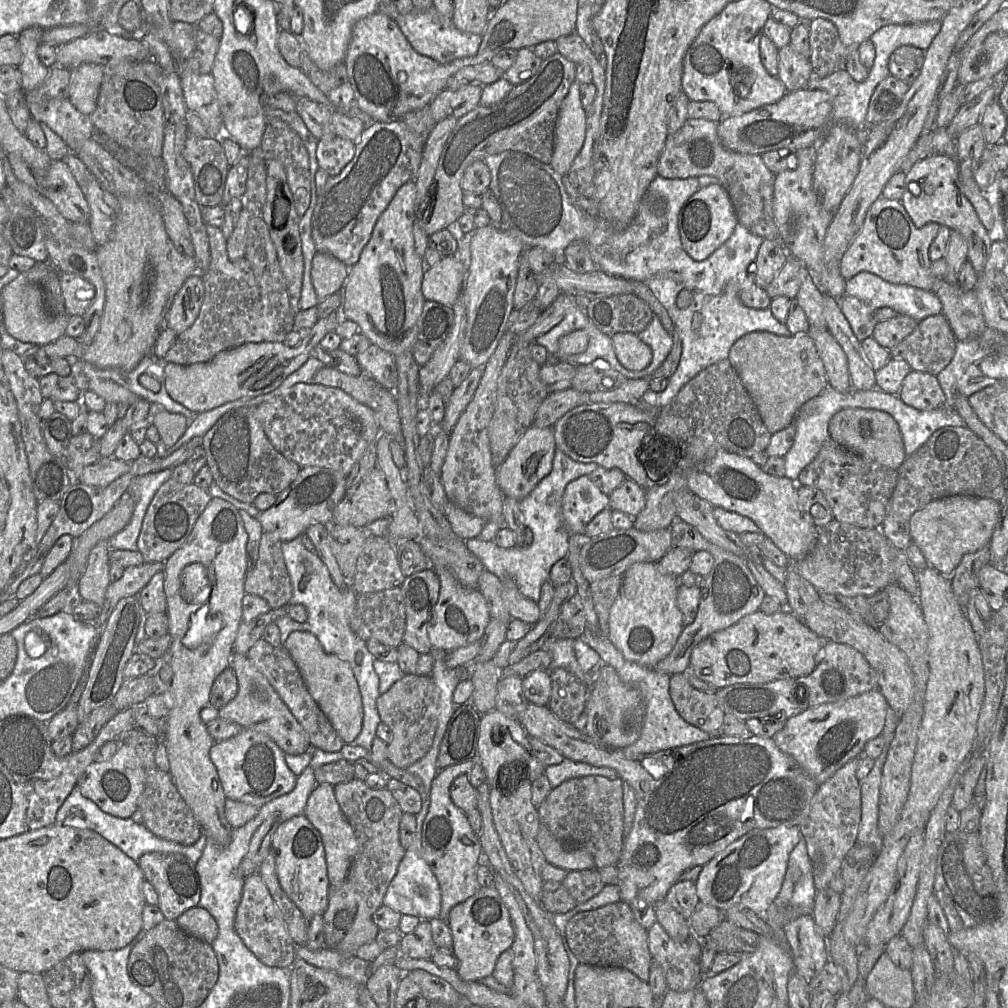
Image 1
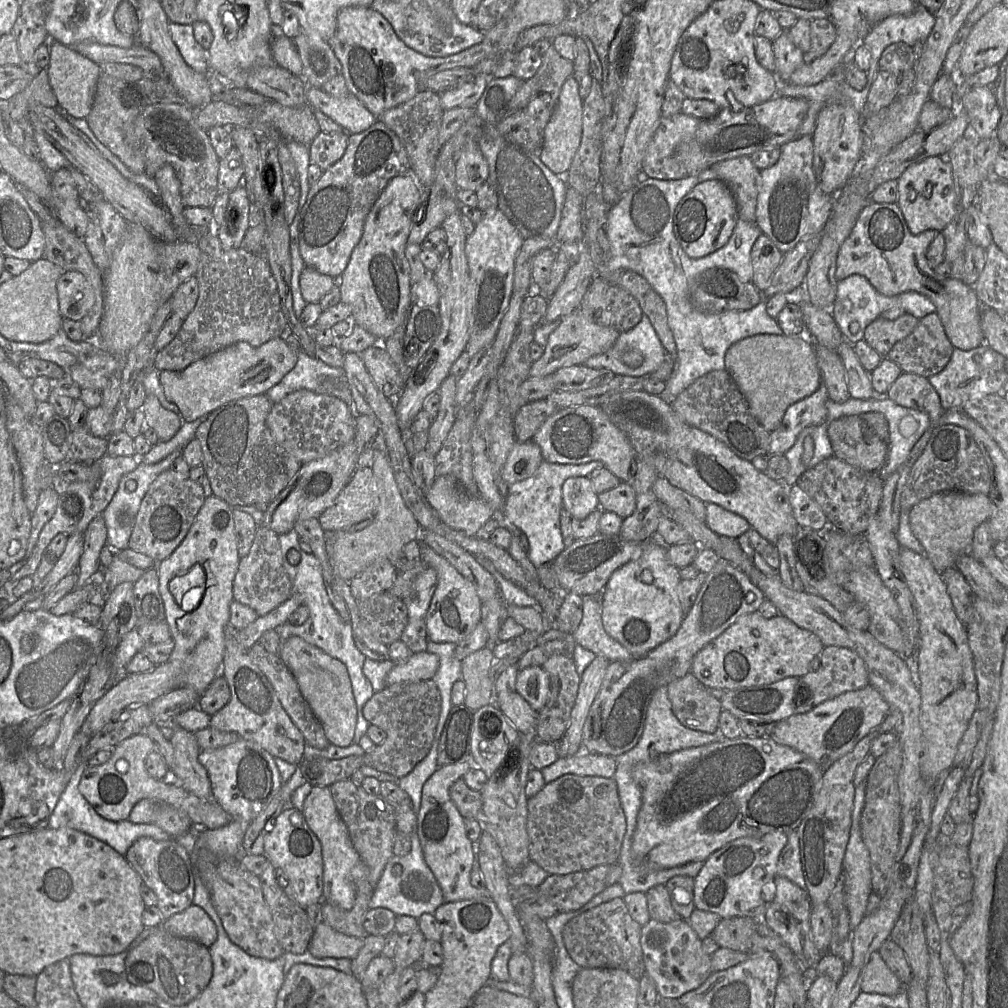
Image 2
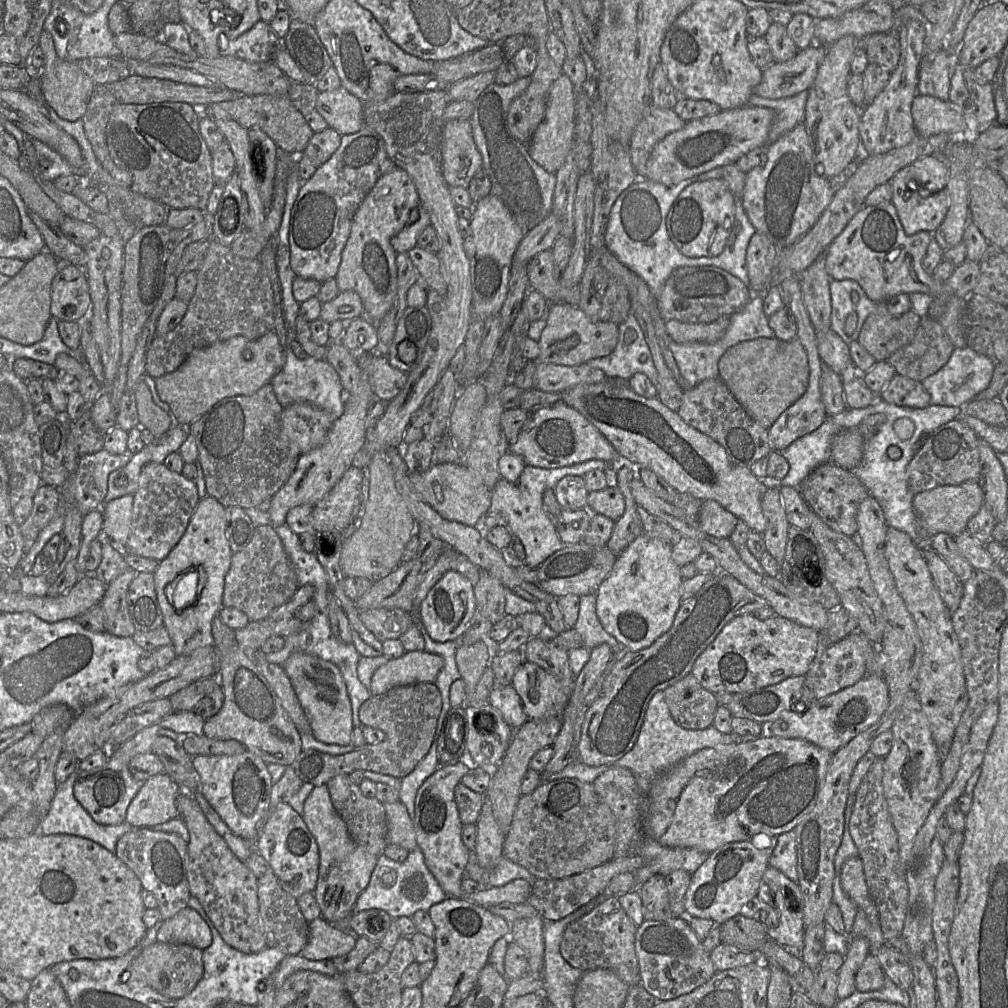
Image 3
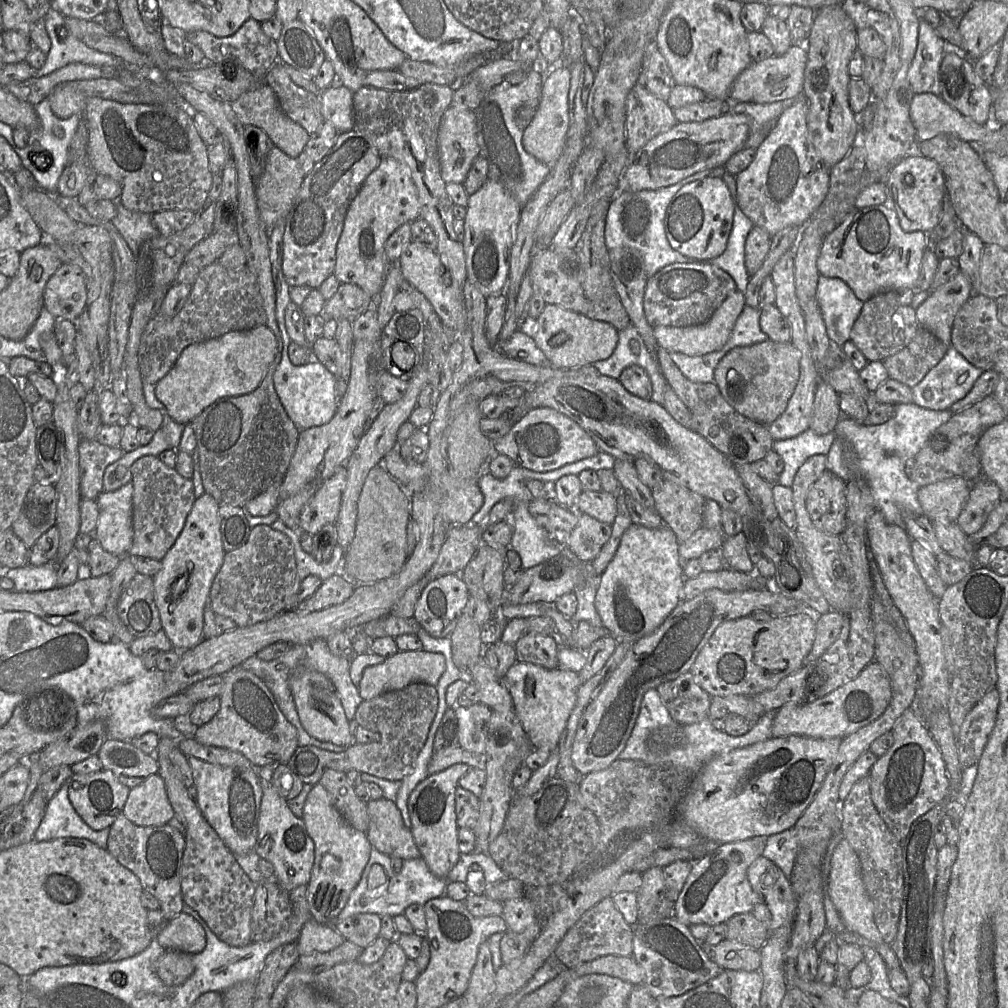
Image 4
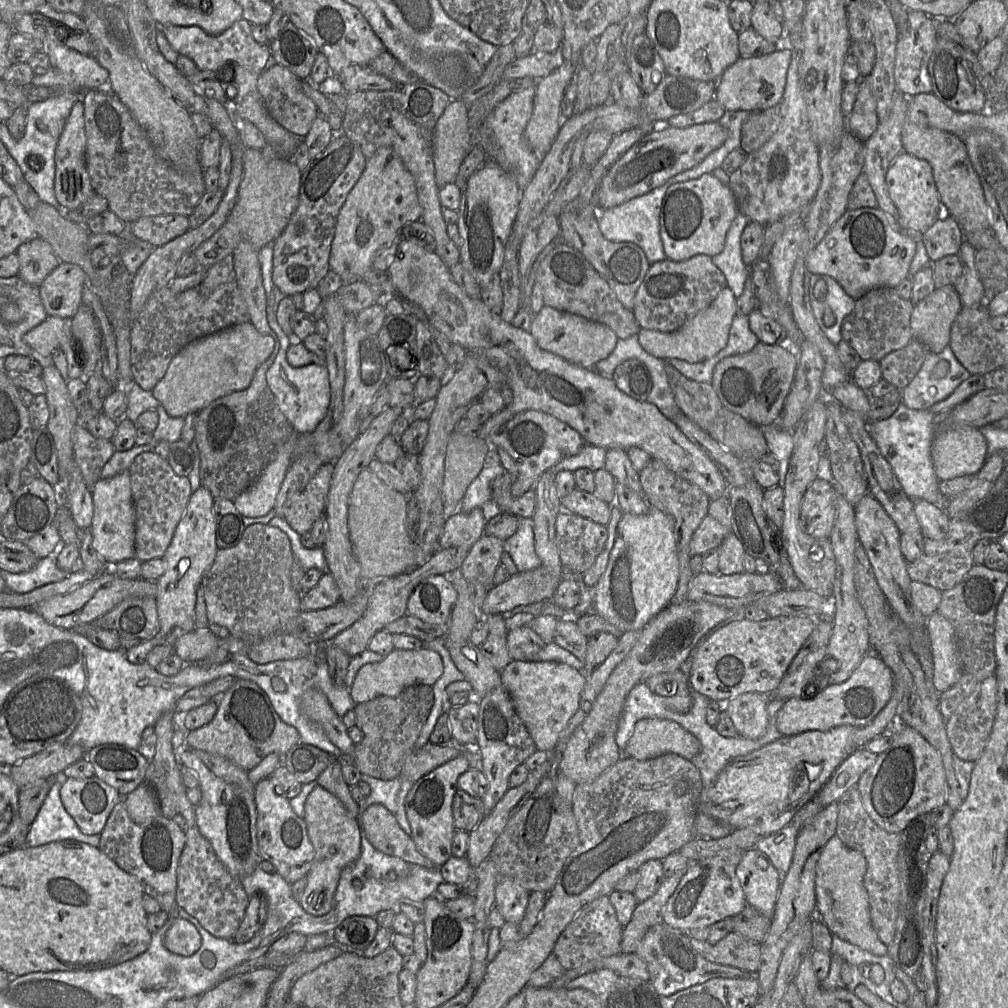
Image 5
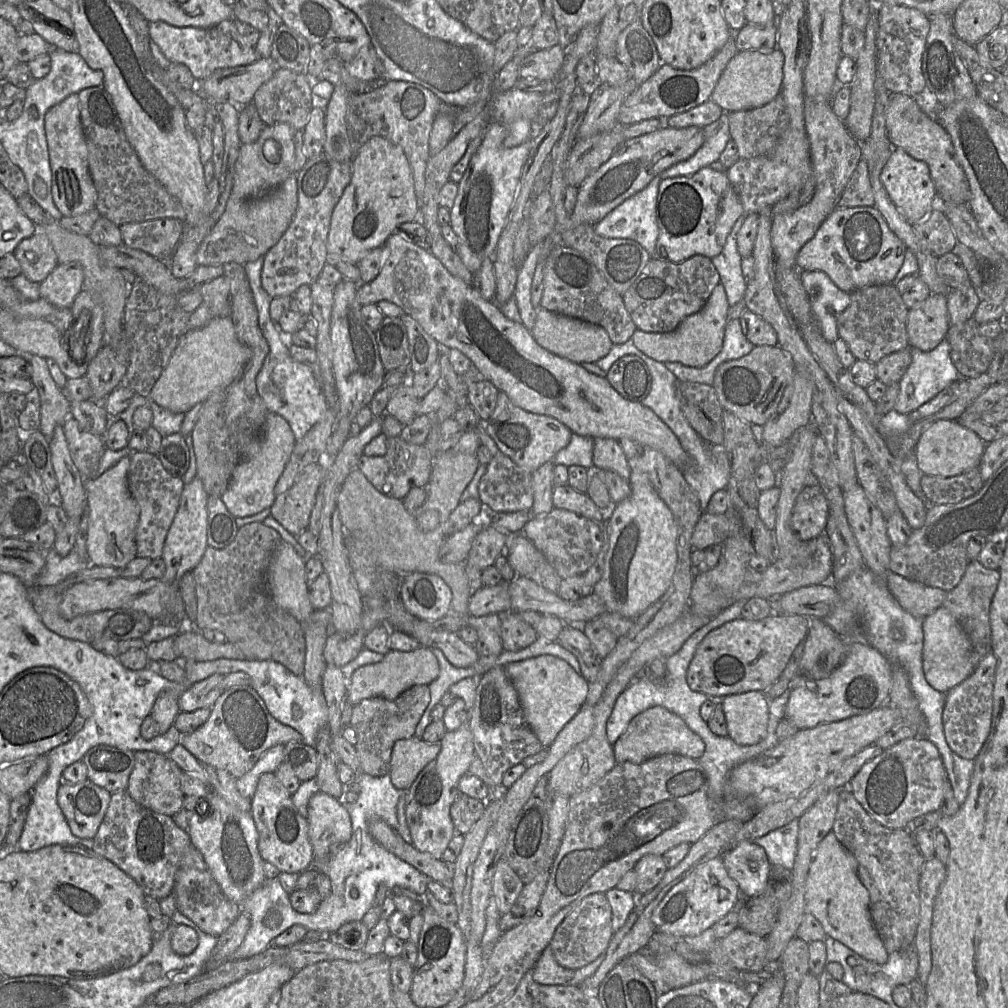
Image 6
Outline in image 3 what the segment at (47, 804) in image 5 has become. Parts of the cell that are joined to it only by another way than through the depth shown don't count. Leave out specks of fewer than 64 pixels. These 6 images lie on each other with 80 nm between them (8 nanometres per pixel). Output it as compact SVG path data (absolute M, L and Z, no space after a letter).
M77 768L77 770L70 774L63 783L59 784L58 789L52 799L48 814L40 824L38 832L43 835L70 834L81 836L97 842L111 852L115 852L119 838L135 827L126 821L116 825L102 825L95 822L89 813L76 800L73 794L74 783L79 772L80 771Z

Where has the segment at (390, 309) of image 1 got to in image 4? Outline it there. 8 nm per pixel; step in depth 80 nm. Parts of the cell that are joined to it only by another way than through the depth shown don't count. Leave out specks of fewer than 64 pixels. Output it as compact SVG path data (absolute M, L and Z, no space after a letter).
M382 158L377 168L363 182L345 215L337 242L334 269L340 284L355 284L376 301L390 266L384 249L387 239L397 228L420 216L417 189L407 169L394 158Z

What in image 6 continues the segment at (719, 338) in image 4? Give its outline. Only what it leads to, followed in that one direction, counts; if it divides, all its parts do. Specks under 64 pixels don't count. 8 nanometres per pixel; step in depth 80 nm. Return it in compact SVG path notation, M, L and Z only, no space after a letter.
M718 284L704 307L687 317L674 331L653 333L637 329L631 339L638 350L658 362L679 362L690 367L703 367L722 349L729 308L725 289Z

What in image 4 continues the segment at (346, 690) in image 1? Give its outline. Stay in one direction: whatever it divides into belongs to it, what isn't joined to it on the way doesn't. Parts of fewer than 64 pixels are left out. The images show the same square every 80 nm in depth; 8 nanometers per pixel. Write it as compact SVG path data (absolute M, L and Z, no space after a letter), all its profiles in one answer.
M296 670L289 678L289 686L300 722L309 735L337 746L348 747L358 744L354 742L354 736L350 733L349 720L345 715L337 689L327 676L315 670Z

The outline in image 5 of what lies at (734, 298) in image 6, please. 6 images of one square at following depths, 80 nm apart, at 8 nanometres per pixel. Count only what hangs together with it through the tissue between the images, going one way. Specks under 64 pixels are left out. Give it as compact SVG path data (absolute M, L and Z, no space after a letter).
M738 213L733 220L727 235L724 249L711 257L713 264L723 273L735 297L739 298L744 291L746 280L749 277L749 268L742 259L740 238L750 220Z

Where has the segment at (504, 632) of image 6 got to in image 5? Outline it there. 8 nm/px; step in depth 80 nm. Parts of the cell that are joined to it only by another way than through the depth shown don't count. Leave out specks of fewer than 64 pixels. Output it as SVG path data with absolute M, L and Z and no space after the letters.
M530 626L507 632L507 648L513 660L535 661L545 645L546 642Z

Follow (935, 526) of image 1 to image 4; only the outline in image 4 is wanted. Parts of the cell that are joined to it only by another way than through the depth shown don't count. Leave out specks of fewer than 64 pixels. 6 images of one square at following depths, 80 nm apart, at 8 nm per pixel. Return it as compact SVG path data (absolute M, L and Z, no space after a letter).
M952 477L918 490L924 515L931 521L956 522L970 495L973 481Z

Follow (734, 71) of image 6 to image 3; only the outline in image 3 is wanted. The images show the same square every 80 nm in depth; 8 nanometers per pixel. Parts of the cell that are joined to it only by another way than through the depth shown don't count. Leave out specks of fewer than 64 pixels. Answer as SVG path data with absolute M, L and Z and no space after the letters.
M809 46L799 50L794 58L786 62L772 62L762 69L761 82L754 89L754 94L768 99L779 99L794 96L813 84L818 68L826 53L826 47Z

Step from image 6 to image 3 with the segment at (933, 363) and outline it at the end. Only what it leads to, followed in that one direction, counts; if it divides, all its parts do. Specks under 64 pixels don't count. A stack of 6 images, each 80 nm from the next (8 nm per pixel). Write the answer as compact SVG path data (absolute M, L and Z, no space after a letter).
M954 348L948 362L921 383L930 394L931 405L962 408L988 387L996 364L970 348Z

